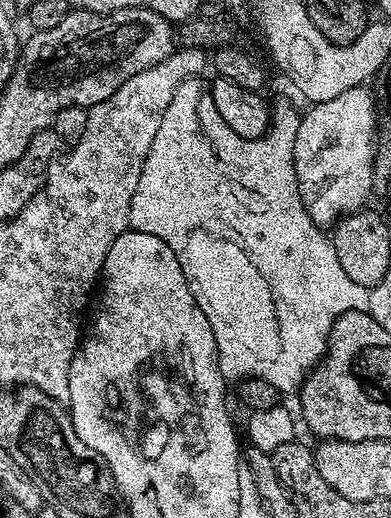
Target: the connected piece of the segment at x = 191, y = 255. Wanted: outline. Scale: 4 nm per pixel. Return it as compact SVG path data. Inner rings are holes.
M194 77L183 81L175 89L175 97L171 97L171 105L167 105L167 113L163 113L163 121L159 121L159 133L155 133L155 141L151 141L151 149L143 161L143 169L139 173L139 185L135 189L135 197L131 197L131 213L129 214L129 226L139 233L151 233L151 237L159 237L175 253L179 265L189 282L191 293L211 321L211 333L215 333L217 342L217 364L221 367L221 374L229 381L242 379L262 379L271 381L279 393L285 391L296 392L305 382L306 375L320 363L325 356L325 350L329 344L329 334L335 325L335 321L343 313L348 311L364 311L369 305L369 291L363 285L355 285L347 273L343 273L343 265L339 265L339 257L335 257L335 249L330 236L322 228L311 221L307 209L301 203L299 193L299 181L293 164L293 146L295 145L295 133L299 133L302 112L287 100L281 99L272 104L271 123L277 127L277 135L266 134L260 139L244 139L219 117L219 109L215 109L215 101L211 101L211 93L208 86L200 78Z

